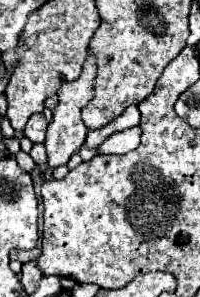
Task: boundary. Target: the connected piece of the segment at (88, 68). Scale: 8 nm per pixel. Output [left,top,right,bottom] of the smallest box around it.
[45,55,95,169]

